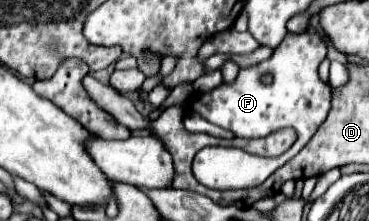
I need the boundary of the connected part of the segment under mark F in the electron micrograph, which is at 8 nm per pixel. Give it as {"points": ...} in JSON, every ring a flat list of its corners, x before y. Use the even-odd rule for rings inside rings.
{"points":[[287,33,283,43,275,49,273,57,251,67,241,67,233,83,221,83,213,91,199,93,189,103,189,109,199,113,209,123,231,129,237,137,261,139,279,129,291,127,297,131,295,143,287,149,287,159,291,159,303,145,311,139,317,127,327,119,331,109,331,89,325,85,317,69,327,55,325,41,315,33],[261,73,273,73,273,83,263,85,259,81]]}

